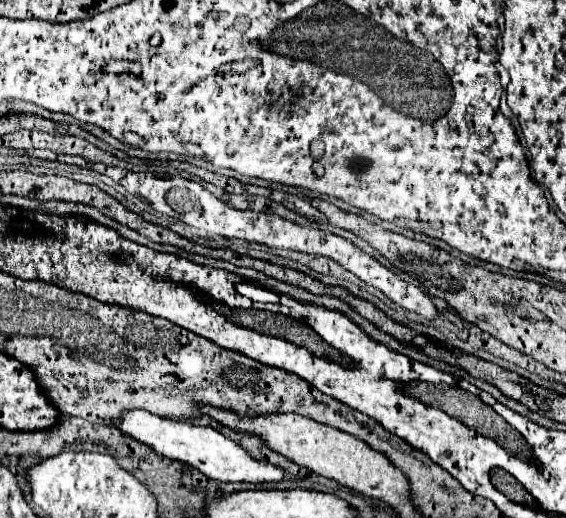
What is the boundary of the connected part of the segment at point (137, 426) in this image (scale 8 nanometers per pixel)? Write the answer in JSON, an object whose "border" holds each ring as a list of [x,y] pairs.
{"border":[[[128,411],[122,415],[118,423],[114,423],[122,433],[154,447],[158,455],[166,455],[168,459],[178,459],[198,471],[202,471],[206,477],[214,481],[246,481],[246,483],[270,483],[270,481],[282,481],[286,479],[286,471],[278,465],[272,465],[268,461],[260,461],[252,457],[242,445],[238,445],[234,439],[222,435],[220,431],[212,429],[210,425],[192,425],[182,423],[174,419],[162,419],[156,415],[150,415],[148,411]]]}

